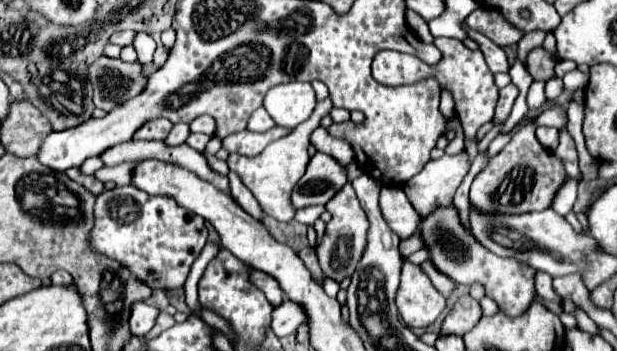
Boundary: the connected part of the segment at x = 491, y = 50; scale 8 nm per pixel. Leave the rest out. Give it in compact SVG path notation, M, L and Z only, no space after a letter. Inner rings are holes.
M464 25L464 29L466 29L468 35L480 45L480 51L484 53L486 63L488 63L488 67L490 67L492 73L508 73L508 71L510 71L510 61L508 61L508 57L506 57L506 53L504 53L502 47L498 47L496 43L492 43L492 41L486 39L484 35L480 35L478 31L468 29L466 25Z

